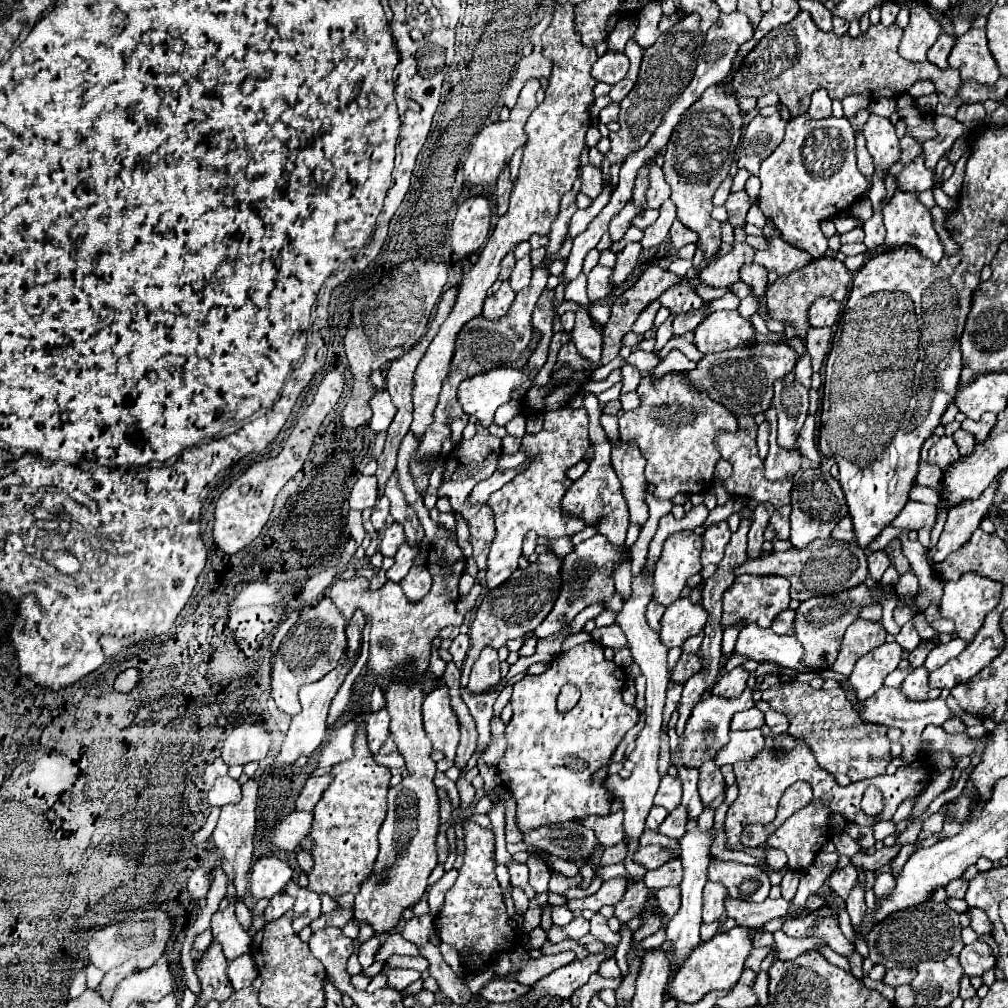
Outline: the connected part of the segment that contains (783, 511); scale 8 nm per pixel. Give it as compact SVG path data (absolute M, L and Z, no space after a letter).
M790 505L780 507L770 517L770 525L778 531L778 539L788 539L790 535Z

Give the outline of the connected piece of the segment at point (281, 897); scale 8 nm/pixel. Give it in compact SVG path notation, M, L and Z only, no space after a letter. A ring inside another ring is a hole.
M286 893L274 895L274 897L270 899L266 911L264 911L264 913L266 913L266 921L276 921L276 919L282 917L288 909L292 909L292 905L294 905L294 899L292 899L290 895L286 895Z

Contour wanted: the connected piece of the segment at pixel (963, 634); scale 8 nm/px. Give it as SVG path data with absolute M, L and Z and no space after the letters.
M964 573L958 581L944 583L944 597L940 601L940 613L942 617L952 619L956 623L956 635L970 643L970 639L974 639L974 635L978 633L978 627L982 627L988 611L992 611L998 605L1000 591L1002 591L1002 583L986 579L982 575Z

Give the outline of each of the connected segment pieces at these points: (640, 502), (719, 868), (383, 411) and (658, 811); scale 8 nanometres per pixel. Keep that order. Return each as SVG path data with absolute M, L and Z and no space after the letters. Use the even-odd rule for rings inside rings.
M618 441L618 447L612 449L612 467L622 481L622 493L630 509L630 521L644 525L648 519L648 505L644 503L646 495L646 477L644 477L646 459L634 447L634 443Z
M710 859L708 881L718 881L728 889L728 895L734 899L746 901L764 901L770 893L768 875L754 865L744 865L736 861Z
M378 391L378 393L374 393L372 399L370 399L370 407L372 407L372 411L374 411L374 415L372 415L372 419L370 419L370 429L376 431L376 433L378 433L378 431L386 431L386 429L390 427L392 419L394 419L394 415L396 415L396 407L394 407L394 403L390 401L388 391Z
M652 807L650 813L648 813L648 819L646 819L646 829L658 829L660 823L666 819L668 811L664 807Z

